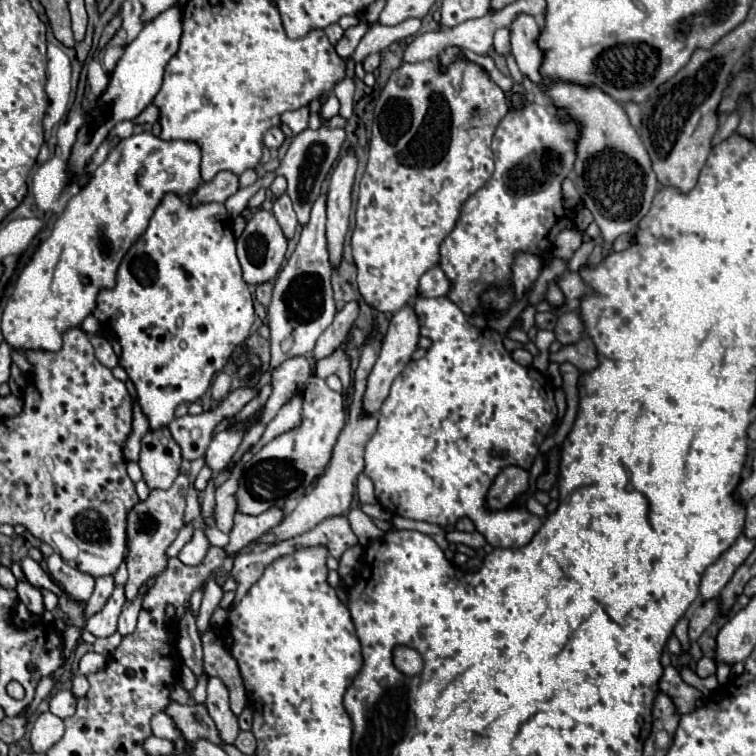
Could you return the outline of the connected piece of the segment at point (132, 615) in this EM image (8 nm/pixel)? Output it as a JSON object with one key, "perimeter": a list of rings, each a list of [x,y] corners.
{"perimeter":[[[152,578],[152,580],[140,590],[138,598],[132,600],[132,602],[128,602],[128,604],[124,606],[124,612],[122,612],[120,620],[118,620],[118,632],[120,632],[122,636],[128,636],[128,634],[134,632],[134,628],[136,628],[136,620],[138,620],[138,612],[140,612],[140,606],[142,606],[142,596],[146,594],[146,590],[148,590],[154,582],[156,582],[156,580]]]}

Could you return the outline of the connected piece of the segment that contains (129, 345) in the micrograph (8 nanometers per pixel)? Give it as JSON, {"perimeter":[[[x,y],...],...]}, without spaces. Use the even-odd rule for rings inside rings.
{"perimeter":[[[166,194],[164,200],[160,202],[160,206],[156,208],[154,216],[150,218],[150,224],[146,228],[146,232],[136,240],[136,244],[132,244],[132,248],[128,250],[128,254],[124,256],[120,268],[118,268],[118,276],[116,276],[116,288],[112,290],[102,290],[98,294],[98,304],[96,304],[96,310],[94,310],[94,316],[101,323],[103,320],[108,323],[108,327],[114,330],[118,334],[118,340],[120,340],[120,346],[122,346],[122,356],[120,356],[120,366],[128,372],[130,380],[134,382],[136,386],[136,394],[138,394],[138,400],[140,400],[140,406],[144,410],[144,414],[148,416],[150,420],[150,428],[156,430],[156,428],[162,428],[162,426],[168,426],[172,420],[174,420],[174,410],[178,404],[186,402],[196,402],[208,388],[210,388],[210,382],[212,382],[212,376],[216,372],[220,372],[232,350],[242,344],[248,334],[250,334],[250,326],[254,322],[254,304],[252,304],[252,294],[248,290],[248,284],[242,280],[242,270],[240,270],[240,264],[238,264],[238,258],[236,258],[236,246],[234,246],[234,234],[232,234],[232,218],[230,214],[226,212],[224,204],[200,204],[196,208],[190,206],[188,198],[178,198],[176,194]],[[182,318],[182,326],[178,328],[176,326],[176,320]]]}

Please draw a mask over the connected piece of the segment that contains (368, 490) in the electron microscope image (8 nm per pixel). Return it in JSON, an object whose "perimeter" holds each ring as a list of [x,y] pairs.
{"perimeter":[[[366,474],[358,476],[358,498],[360,498],[362,504],[376,504],[374,486],[372,486],[372,480]]]}

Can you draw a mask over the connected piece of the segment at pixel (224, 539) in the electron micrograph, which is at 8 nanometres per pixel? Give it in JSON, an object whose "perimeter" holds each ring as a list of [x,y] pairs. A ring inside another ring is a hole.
{"perimeter":[[[204,528],[208,540],[212,542],[212,546],[226,546],[228,544],[228,534],[220,532],[218,528]]]}

